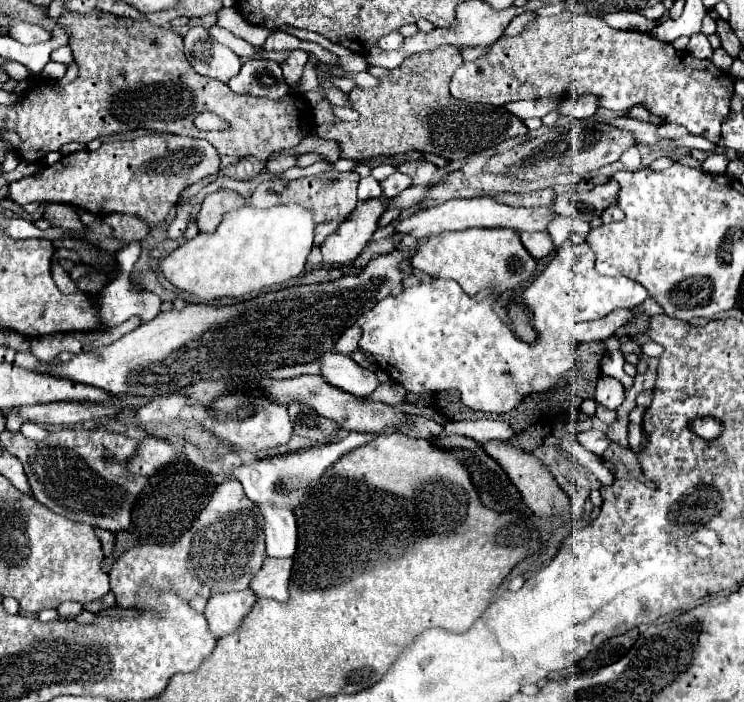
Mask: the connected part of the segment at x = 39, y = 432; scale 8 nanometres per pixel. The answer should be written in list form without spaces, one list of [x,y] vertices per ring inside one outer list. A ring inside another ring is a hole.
[[[24,423],[22,429],[20,429],[20,433],[22,433],[26,439],[34,439],[34,441],[42,441],[42,439],[46,439],[46,435],[48,435],[48,431],[46,431],[42,425],[38,425],[38,423]]]

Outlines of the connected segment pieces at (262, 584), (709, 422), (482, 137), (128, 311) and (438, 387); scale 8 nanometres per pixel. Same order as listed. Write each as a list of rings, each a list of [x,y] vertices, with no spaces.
[[[266,557],[262,569],[254,575],[250,589],[258,597],[268,597],[276,601],[288,599],[288,579],[292,571],[292,559]]]
[[[702,417],[702,419],[694,419],[694,423],[690,423],[692,431],[698,433],[700,437],[711,440],[717,438],[722,433],[722,423],[714,417]]]
[[[436,47],[434,51],[408,57],[398,69],[378,77],[374,89],[354,87],[348,93],[352,109],[360,113],[356,123],[334,121],[318,125],[322,139],[332,139],[340,145],[344,159],[394,157],[408,151],[434,153],[448,161],[464,159],[472,153],[490,149],[504,139],[526,135],[528,127],[504,107],[486,107],[480,103],[458,101],[448,91],[452,73],[460,67],[462,57],[456,47]]]
[[[118,275],[110,285],[102,289],[102,319],[108,327],[124,323],[132,315],[140,315],[144,321],[150,321],[160,315],[162,299],[154,293],[142,291],[134,293],[128,275]]]
[[[566,241],[556,251],[548,267],[538,277],[534,277],[534,281],[518,299],[530,313],[530,321],[536,331],[534,343],[522,341],[510,330],[512,327],[500,319],[500,315],[494,311],[496,295],[492,289],[482,289],[478,295],[470,297],[462,291],[462,287],[458,287],[458,283],[448,279],[434,279],[432,283],[406,287],[398,297],[386,297],[370,311],[366,311],[358,319],[358,325],[364,331],[358,345],[362,351],[374,355],[380,367],[384,371],[388,369],[390,377],[396,383],[404,385],[406,391],[422,393],[458,389],[462,395],[462,403],[470,409],[484,413],[508,413],[516,409],[526,395],[552,389],[574,367],[575,348],[583,344],[576,341],[580,323],[600,319],[614,309],[634,309],[636,305],[646,301],[646,297],[646,287],[634,283],[634,279],[602,277],[594,269],[594,253],[586,243],[572,245],[570,241]]]

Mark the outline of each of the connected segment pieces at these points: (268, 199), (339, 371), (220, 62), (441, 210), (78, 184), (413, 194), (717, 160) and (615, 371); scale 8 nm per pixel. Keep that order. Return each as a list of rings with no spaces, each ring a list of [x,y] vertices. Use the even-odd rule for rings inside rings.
[[[330,171],[330,173],[322,173],[322,175],[314,175],[314,177],[302,177],[302,179],[294,179],[294,181],[286,181],[286,179],[264,181],[252,193],[250,203],[256,207],[272,207],[272,205],[280,205],[280,203],[300,203],[300,205],[304,205],[316,213],[314,219],[318,223],[324,223],[330,219],[348,217],[356,209],[358,179],[360,179],[360,175],[356,171],[346,171],[346,173]]]
[[[336,351],[322,357],[322,375],[326,383],[356,397],[368,397],[380,385],[374,371],[360,367],[350,355],[338,355]]]
[[[200,25],[190,27],[184,35],[184,55],[200,75],[224,83],[228,83],[228,79],[234,77],[242,67],[240,57],[230,47],[214,41],[210,31]]]
[[[472,197],[472,199],[452,199],[442,205],[424,209],[408,219],[400,219],[396,225],[398,233],[408,233],[416,239],[422,239],[426,235],[438,235],[444,231],[462,231],[462,229],[492,229],[492,227],[510,227],[516,231],[546,231],[550,221],[554,217],[554,211],[548,207],[508,207],[492,197]]]
[[[150,133],[134,141],[102,143],[98,151],[78,151],[46,167],[38,177],[10,183],[10,197],[20,205],[32,201],[64,203],[84,209],[96,217],[110,213],[138,215],[148,225],[158,225],[176,205],[180,193],[220,169],[218,151],[204,139]]]
[[[412,185],[402,193],[402,197],[398,195],[394,199],[386,199],[384,205],[386,205],[386,209],[400,209],[400,211],[408,209],[408,207],[414,207],[416,203],[420,203],[424,199],[428,189],[430,187],[424,187],[424,185]]]
[[[712,153],[706,157],[706,161],[702,163],[702,169],[706,173],[712,173],[712,175],[722,175],[726,173],[726,167],[728,167],[728,157],[722,155],[722,153]]]
[[[620,351],[608,353],[608,355],[602,359],[602,373],[620,379],[622,385],[624,385],[626,389],[630,389],[630,387],[634,385],[634,379],[628,377],[628,375],[622,371],[622,363],[624,363],[624,359],[622,359],[622,353],[620,353]]]

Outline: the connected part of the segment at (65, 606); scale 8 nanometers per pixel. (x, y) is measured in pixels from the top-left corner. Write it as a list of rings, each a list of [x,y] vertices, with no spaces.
[[[66,601],[66,603],[62,603],[62,605],[58,607],[60,619],[70,619],[70,617],[78,615],[80,611],[82,611],[82,605],[80,605],[80,603],[72,603],[72,601]]]

